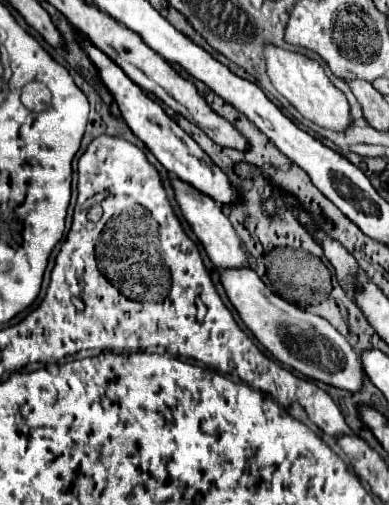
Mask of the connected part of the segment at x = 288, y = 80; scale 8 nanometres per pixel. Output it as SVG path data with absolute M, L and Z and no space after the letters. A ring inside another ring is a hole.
M266 46L266 66L268 66L268 76L272 86L312 124L334 130L334 132L344 132L352 124L350 116L350 104L346 96L330 82L330 78L324 74L322 66L316 60L310 60L298 52L288 52L276 46Z

